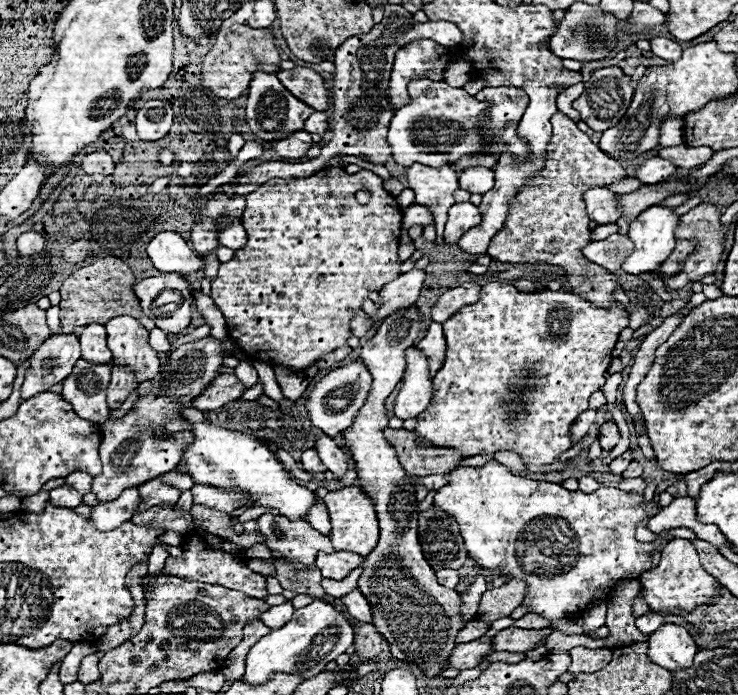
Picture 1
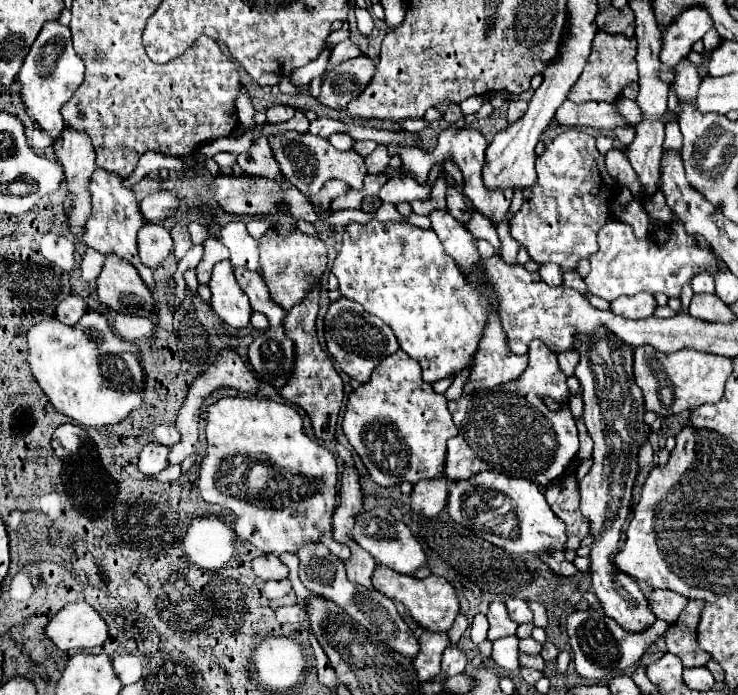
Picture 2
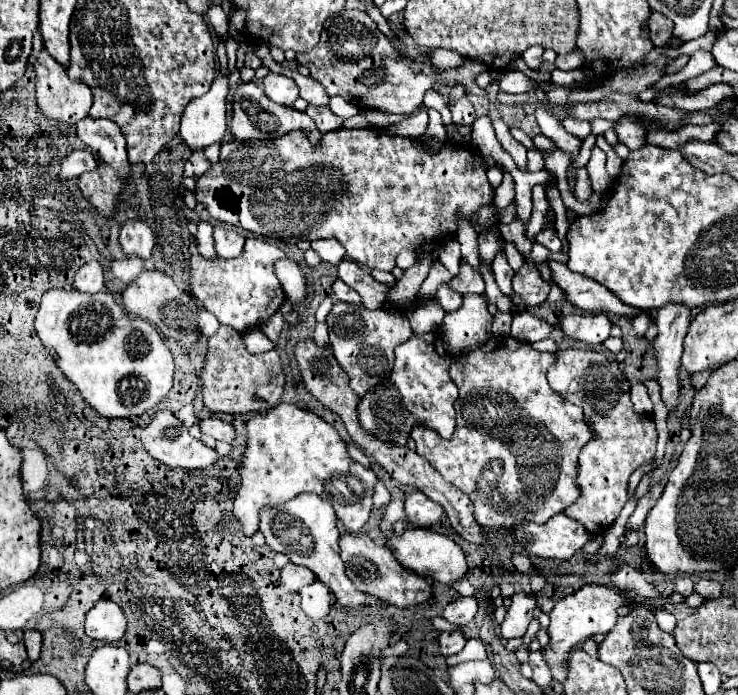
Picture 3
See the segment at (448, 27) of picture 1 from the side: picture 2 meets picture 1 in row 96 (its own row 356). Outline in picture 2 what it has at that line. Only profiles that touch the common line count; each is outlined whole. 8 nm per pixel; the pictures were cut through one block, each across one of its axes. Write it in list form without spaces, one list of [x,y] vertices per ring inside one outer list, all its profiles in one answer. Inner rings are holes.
[[[340,298],[330,304],[326,318],[324,318],[324,332],[326,332],[326,346],[332,358],[340,364],[340,368],[360,384],[366,382],[372,370],[390,354],[398,350],[398,340],[390,328],[378,320],[376,316],[366,314],[362,304],[352,302],[348,298]]]

